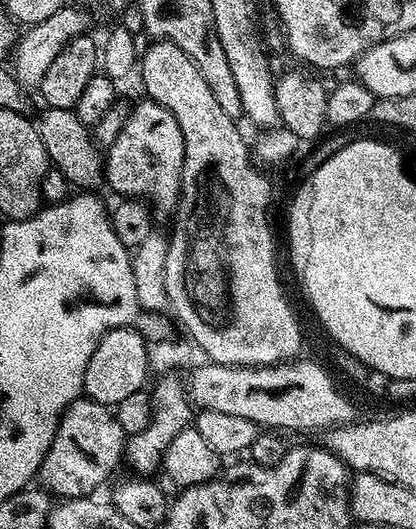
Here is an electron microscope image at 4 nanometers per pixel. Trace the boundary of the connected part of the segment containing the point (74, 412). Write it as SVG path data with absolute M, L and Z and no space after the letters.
M78 398L62 412L51 450L47 450L36 479L44 491L57 498L93 496L96 488L116 470L117 463L122 463L126 439L110 405Z

